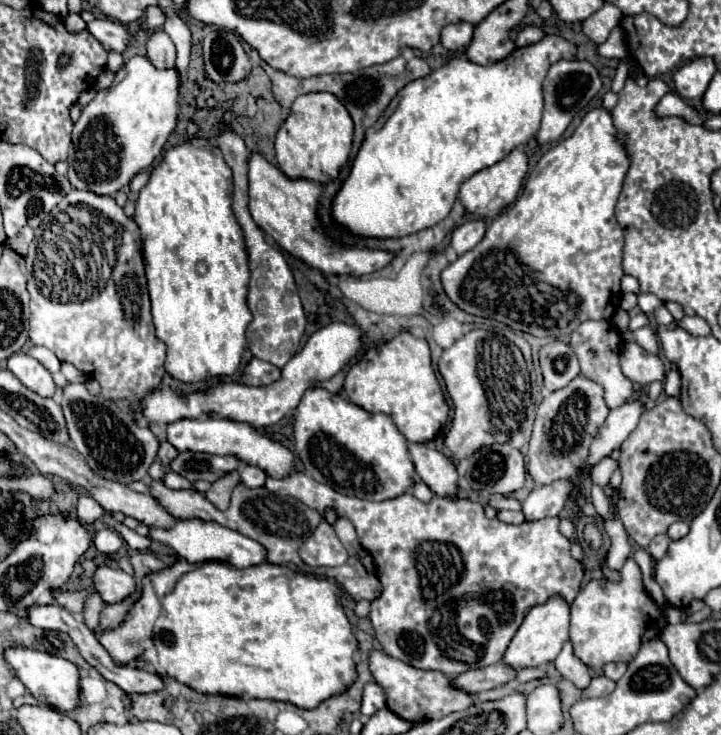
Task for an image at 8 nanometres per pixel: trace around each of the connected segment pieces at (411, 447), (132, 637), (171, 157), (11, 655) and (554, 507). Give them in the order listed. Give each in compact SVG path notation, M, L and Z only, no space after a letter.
M434 441L434 450L428 450L424 444L408 444L408 452L410 452L410 458L414 462L414 468L416 468L416 474L430 486L430 490L438 496L456 496L456 466L450 464L450 458L444 456L441 451L436 447Z
M202 562L196 564L192 570L184 572L182 576L176 578L174 588L168 594L156 594L154 590L154 580L156 580L158 572L150 572L142 578L142 594L140 598L134 602L134 606L128 610L124 622L120 626L116 626L114 630L104 630L100 634L100 644L106 648L106 652L110 654L110 658L116 664L130 664L130 662L146 662L154 668L154 672L158 676L170 676L186 686L190 686L196 692L202 694L222 694L222 696L236 696L236 698L268 698L268 700L280 700L280 702L290 702L296 704L300 708L316 708L322 700L342 692L342 688L348 688L354 678L354 652L356 652L356 638L352 634L350 622L342 610L342 606L338 604L336 598L336 586L328 580L318 580L318 578L308 578L304 574L298 574L286 566L276 566L270 562L262 562L258 566L250 566L244 570L232 568L224 562Z
M190 138L184 144L178 144L170 150L166 150L162 162L156 168L152 168L150 180L146 182L146 186L138 194L134 222L138 224L138 228L142 232L142 256L144 256L144 266L146 266L148 292L150 292L150 300L152 300L152 316L154 316L156 336L168 346L168 356L166 356L166 364L164 364L166 372L178 380L184 380L184 382L198 382L198 380L206 380L206 378L234 374L240 366L240 358L246 348L244 332L252 320L252 314L246 306L250 270L248 270L248 254L246 254L246 246L244 246L244 236L242 236L242 230L232 214L232 172L230 172L228 164L224 162L220 148L216 148L206 138Z
M6 648L4 658L12 666L16 678L26 686L26 690L40 704L52 706L60 712L74 710L80 704L80 698L78 698L80 670L78 670L78 666L70 664L64 658L58 658L58 656L52 656L52 654L46 654L46 652L38 652L38 650L32 650L32 648Z
M554 482L550 486L534 488L528 498L522 502L522 514L526 522L536 522L542 518L558 516L564 502L568 500L572 484L570 482Z

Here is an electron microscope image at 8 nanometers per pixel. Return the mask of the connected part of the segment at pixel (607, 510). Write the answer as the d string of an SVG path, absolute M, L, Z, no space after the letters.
M598 486L592 488L592 504L594 504L596 512L598 512L604 520L610 520L610 518L614 516L614 514L612 514L612 508L610 508L610 500L604 496L602 488L598 488Z

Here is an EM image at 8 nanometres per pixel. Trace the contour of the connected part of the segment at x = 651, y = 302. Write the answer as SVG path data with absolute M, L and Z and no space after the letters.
M638 298L638 306L644 314L652 314L658 306L662 306L664 302L660 298Z

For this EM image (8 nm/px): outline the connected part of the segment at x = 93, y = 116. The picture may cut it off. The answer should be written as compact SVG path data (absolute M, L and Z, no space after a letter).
M134 56L114 76L108 90L98 90L94 100L82 108L78 122L72 130L72 152L68 156L68 180L78 190L90 190L98 194L114 196L128 186L134 174L148 168L156 156L160 156L168 136L176 128L180 112L180 74L176 68L158 70L148 56Z

